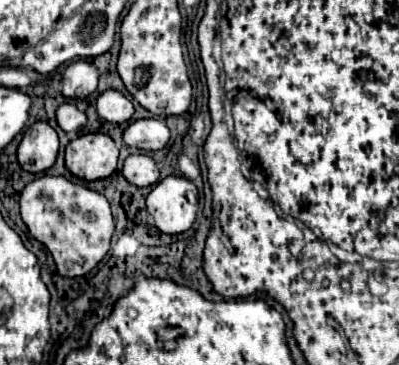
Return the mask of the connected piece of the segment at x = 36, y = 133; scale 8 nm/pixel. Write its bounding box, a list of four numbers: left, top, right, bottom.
[17,122,59,174]

